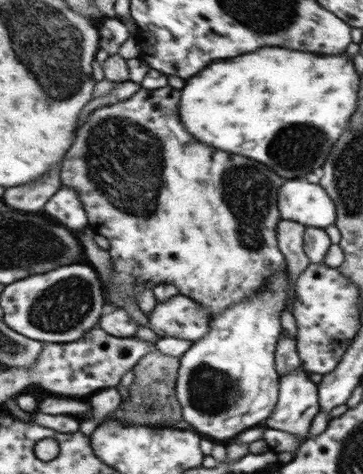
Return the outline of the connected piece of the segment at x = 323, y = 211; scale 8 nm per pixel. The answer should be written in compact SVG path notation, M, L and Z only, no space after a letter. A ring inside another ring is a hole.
M285 179L278 192L279 213L283 220L293 220L303 226L325 229L336 225L338 210L334 199L326 193L326 189L319 183L313 184L306 179Z

